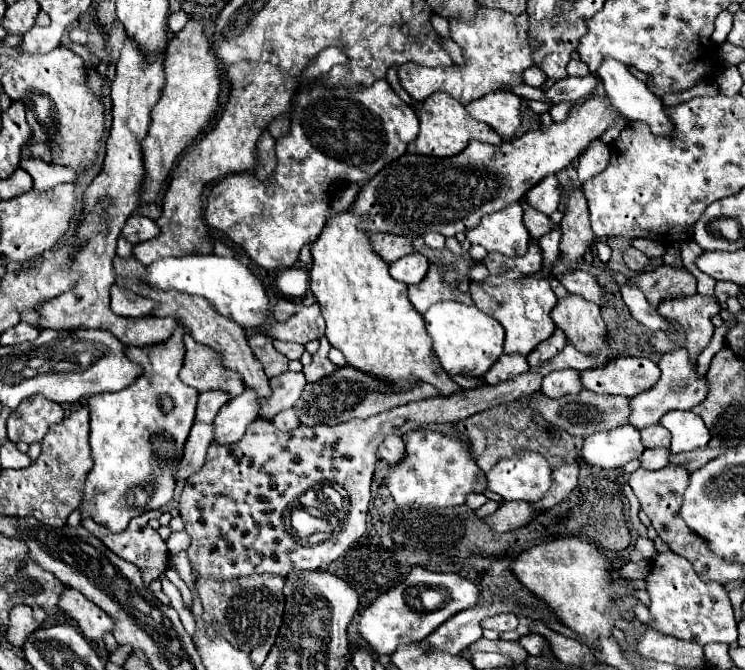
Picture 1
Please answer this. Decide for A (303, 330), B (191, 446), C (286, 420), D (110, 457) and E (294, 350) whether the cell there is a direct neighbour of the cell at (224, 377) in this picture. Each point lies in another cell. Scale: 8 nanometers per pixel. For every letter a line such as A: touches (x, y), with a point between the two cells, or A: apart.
A: apart
B: apart
C: apart
D: touches (182, 365)
E: apart

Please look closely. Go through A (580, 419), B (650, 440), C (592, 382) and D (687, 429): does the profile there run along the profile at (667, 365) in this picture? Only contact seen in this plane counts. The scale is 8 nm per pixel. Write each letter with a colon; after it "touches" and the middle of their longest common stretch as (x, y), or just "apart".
A: touches (630, 411)
B: touches (649, 424)
C: touches (653, 386)
D: touches (673, 410)

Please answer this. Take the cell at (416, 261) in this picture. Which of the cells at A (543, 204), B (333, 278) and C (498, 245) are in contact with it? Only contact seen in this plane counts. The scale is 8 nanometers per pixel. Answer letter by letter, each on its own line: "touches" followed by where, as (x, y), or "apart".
A: apart
B: touches (395, 278)
C: apart

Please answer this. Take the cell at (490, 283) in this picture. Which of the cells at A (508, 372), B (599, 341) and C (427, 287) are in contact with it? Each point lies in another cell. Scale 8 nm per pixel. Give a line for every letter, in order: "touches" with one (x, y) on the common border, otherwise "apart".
A: touches (514, 353)
B: touches (550, 315)
C: touches (471, 297)

